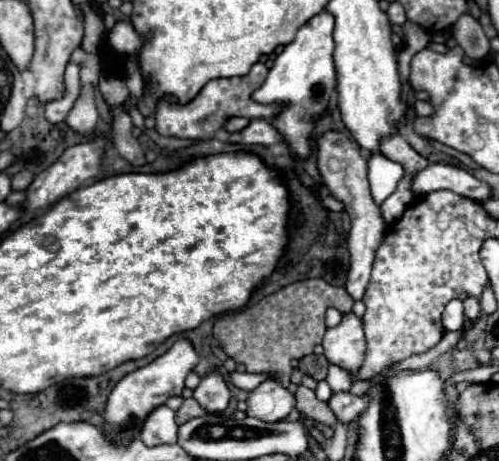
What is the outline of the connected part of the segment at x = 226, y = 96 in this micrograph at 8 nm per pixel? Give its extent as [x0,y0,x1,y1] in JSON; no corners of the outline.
[156,63,282,141]

